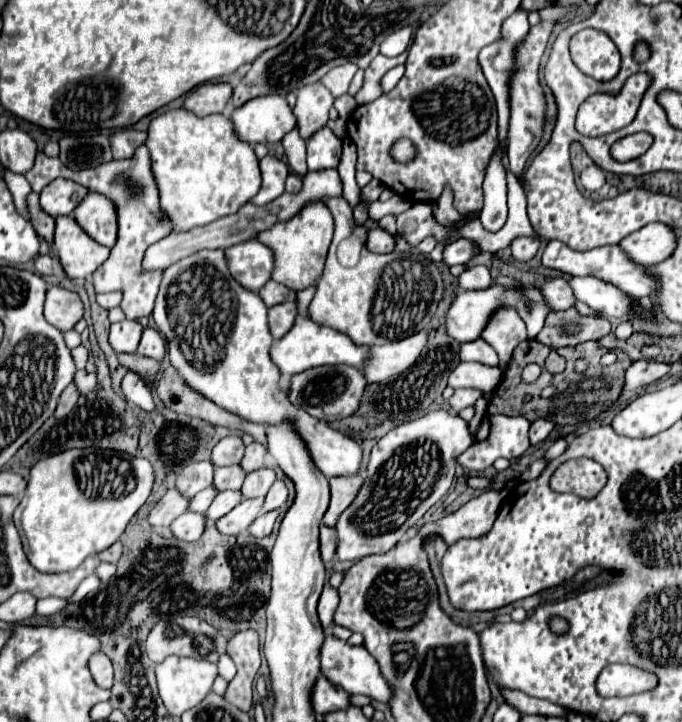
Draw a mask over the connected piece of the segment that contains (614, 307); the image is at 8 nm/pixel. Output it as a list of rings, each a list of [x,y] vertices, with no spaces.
[[[572,277],[570,285],[574,287],[576,299],[588,303],[602,317],[624,319],[630,315],[632,297],[612,283],[598,277]]]

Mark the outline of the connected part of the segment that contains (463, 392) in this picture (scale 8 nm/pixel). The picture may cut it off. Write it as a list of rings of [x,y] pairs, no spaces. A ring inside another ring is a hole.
[[[458,389],[458,391],[454,391],[454,395],[450,399],[450,407],[454,411],[460,411],[468,405],[474,405],[480,397],[482,397],[482,393],[478,389]]]

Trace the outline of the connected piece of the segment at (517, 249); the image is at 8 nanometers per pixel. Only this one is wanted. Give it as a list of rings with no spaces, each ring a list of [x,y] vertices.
[[[520,237],[520,239],[516,239],[516,241],[512,243],[512,257],[514,257],[516,261],[522,261],[522,263],[524,263],[524,261],[530,261],[530,259],[534,259],[538,247],[540,247],[540,243],[538,243],[536,239]]]

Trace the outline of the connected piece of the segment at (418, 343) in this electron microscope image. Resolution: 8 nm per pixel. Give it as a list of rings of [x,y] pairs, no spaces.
[[[420,331],[402,341],[394,341],[382,347],[372,347],[374,359],[370,361],[370,367],[366,367],[364,371],[368,383],[382,381],[410,369],[418,361],[422,349],[426,347],[426,341],[428,341],[428,331]]]

